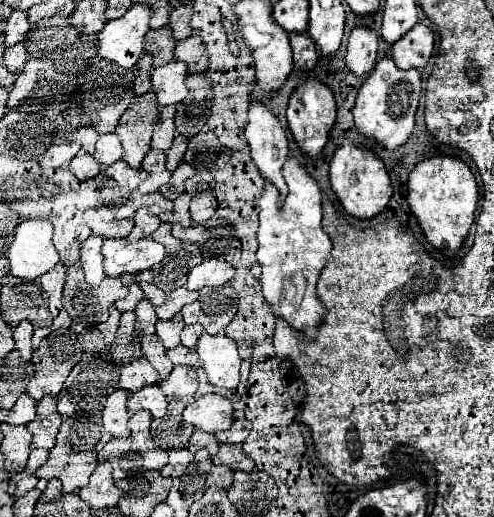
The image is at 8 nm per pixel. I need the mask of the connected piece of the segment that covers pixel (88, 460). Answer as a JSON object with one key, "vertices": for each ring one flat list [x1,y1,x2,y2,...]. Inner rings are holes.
{"vertices":[[70,417,64,419,62,427,60,427,60,433,56,437,56,445,52,447,48,461,36,471,36,475,46,479,46,481,50,481,54,477,60,479,64,493,72,493,72,491,84,487,88,483,92,471,98,465,98,451,112,439,110,433,106,433,102,429,96,429,96,427,98,425,88,423,88,421,78,421,78,419,70,419],[66,449,68,449,68,459,64,459]]}

